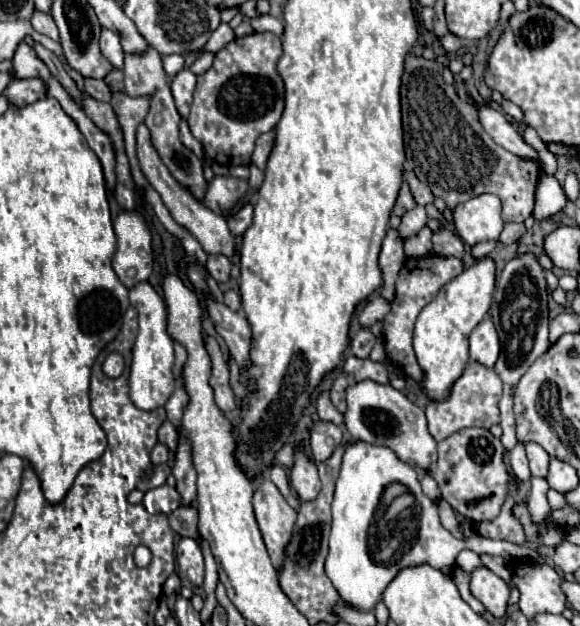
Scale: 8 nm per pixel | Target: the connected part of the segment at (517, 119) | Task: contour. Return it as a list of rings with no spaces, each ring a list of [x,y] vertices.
[[[502,101],[502,109],[504,109],[504,113],[506,113],[508,117],[514,119],[514,123],[516,123],[520,129],[524,127],[524,125],[522,125],[522,109],[520,109],[520,107],[512,105],[510,101]]]

